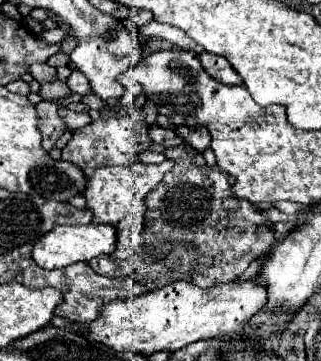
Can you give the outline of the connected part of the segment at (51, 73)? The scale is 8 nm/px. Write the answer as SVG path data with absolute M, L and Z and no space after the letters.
M31 64L29 66L29 74L39 82L39 84L45 84L45 82L53 82L57 80L57 74L55 74L55 68L49 66L49 64Z

